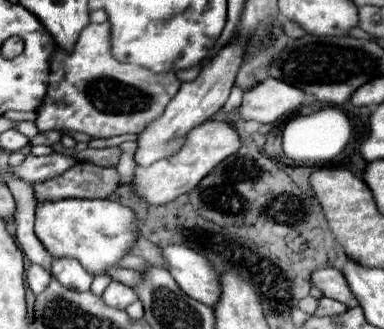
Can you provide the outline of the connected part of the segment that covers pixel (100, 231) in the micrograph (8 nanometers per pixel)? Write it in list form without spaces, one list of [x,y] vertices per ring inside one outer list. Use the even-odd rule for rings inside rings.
[[[64,199],[64,201],[48,201],[44,205],[38,205],[34,231],[40,243],[54,259],[62,259],[62,257],[78,259],[84,265],[84,269],[94,277],[106,275],[110,267],[118,267],[118,261],[122,261],[126,255],[132,253],[132,249],[136,247],[136,239],[140,235],[136,213],[110,199]]]

